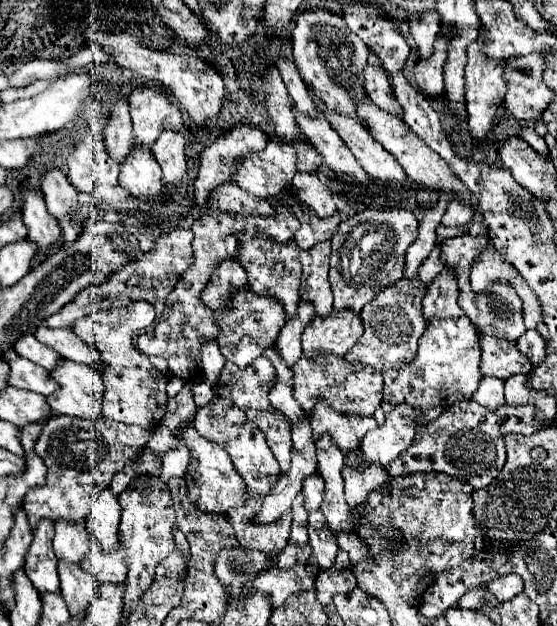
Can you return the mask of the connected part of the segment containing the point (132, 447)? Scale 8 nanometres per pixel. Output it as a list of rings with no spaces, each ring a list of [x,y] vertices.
[[[56,415],[54,419],[50,419],[34,445],[36,455],[40,455],[44,465],[48,467],[48,479],[44,487],[30,489],[22,505],[30,529],[34,531],[42,519],[50,519],[54,523],[60,519],[68,523],[86,519],[98,493],[110,487],[112,477],[122,471],[138,455],[138,451],[144,449],[150,435],[152,433],[142,427],[108,419],[98,419],[98,423],[68,415]]]

